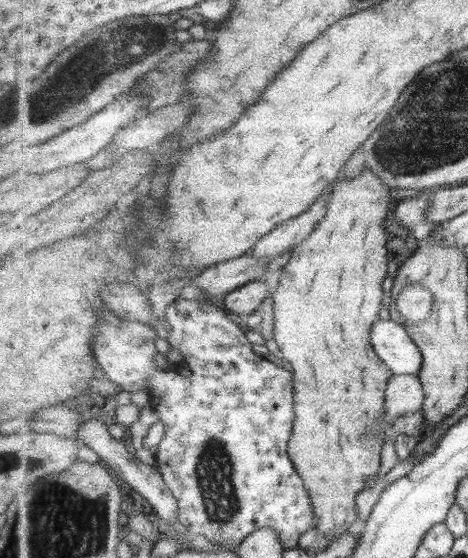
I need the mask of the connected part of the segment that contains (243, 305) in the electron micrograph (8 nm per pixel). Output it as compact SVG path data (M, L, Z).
M263 281L248 282L225 296L225 306L231 314L245 318L260 310L265 298L271 296L270 287Z

